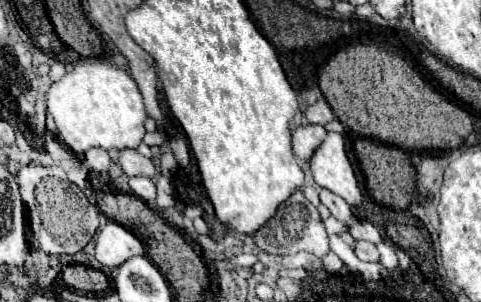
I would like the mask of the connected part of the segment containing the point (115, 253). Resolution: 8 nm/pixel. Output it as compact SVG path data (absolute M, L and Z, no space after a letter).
M108 220L96 238L94 256L108 270L114 270L132 256L140 254L144 254L144 242L134 232L112 220Z

